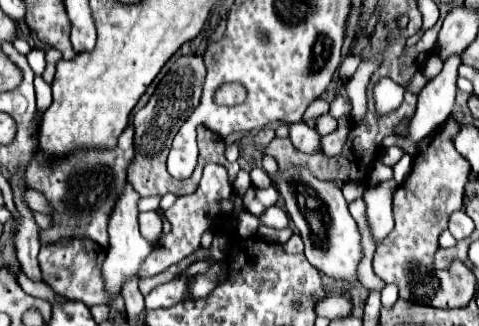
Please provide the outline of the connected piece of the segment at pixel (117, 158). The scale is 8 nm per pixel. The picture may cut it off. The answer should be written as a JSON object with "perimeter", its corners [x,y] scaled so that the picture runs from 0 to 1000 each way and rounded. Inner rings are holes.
{"perimeter":[[[269,380],[248,417],[248,442],[236,460],[177,460],[115,497],[90,491],[73,466],[56,528],[52,558],[61,577],[73,577],[98,601],[111,632],[111,699],[86,706],[86,742],[102,748],[123,730],[190,730],[207,755],[223,755],[223,675],[240,632],[240,613],[253,601],[265,509],[278,491],[278,387]]]}

